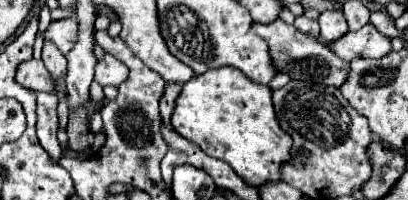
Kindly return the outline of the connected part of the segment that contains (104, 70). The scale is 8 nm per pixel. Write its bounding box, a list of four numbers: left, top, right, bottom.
[94,54,128,88]

